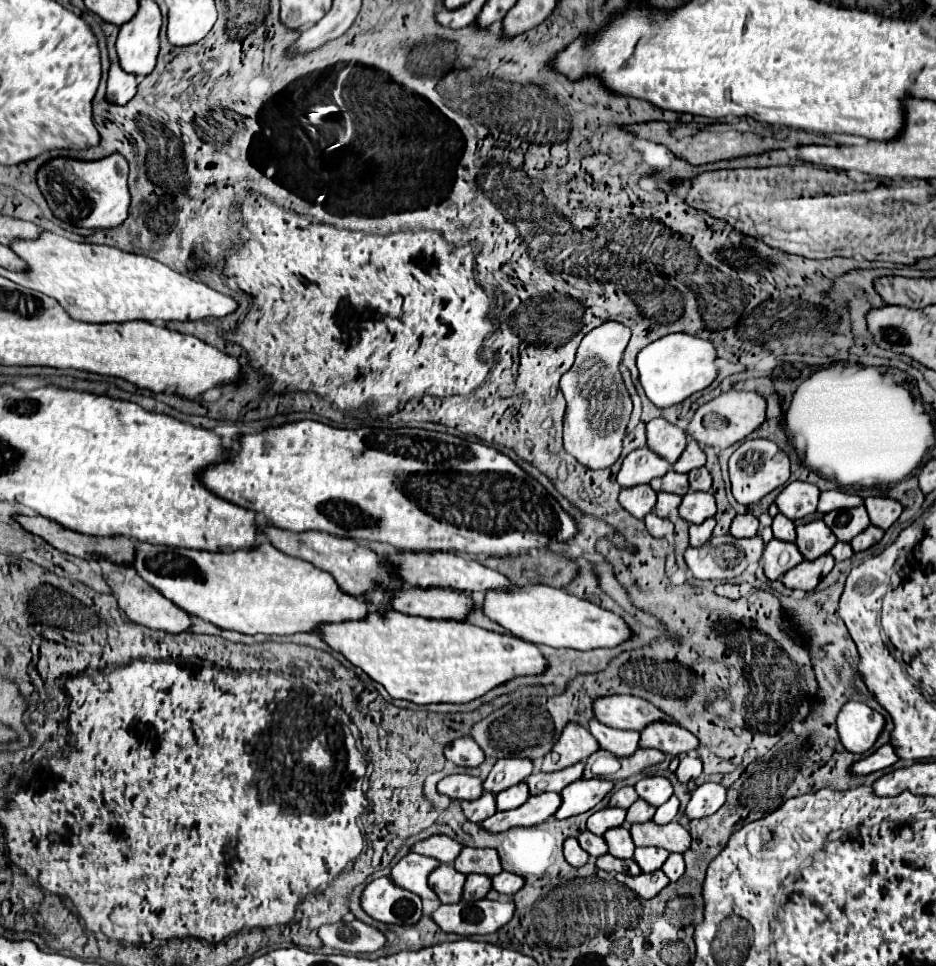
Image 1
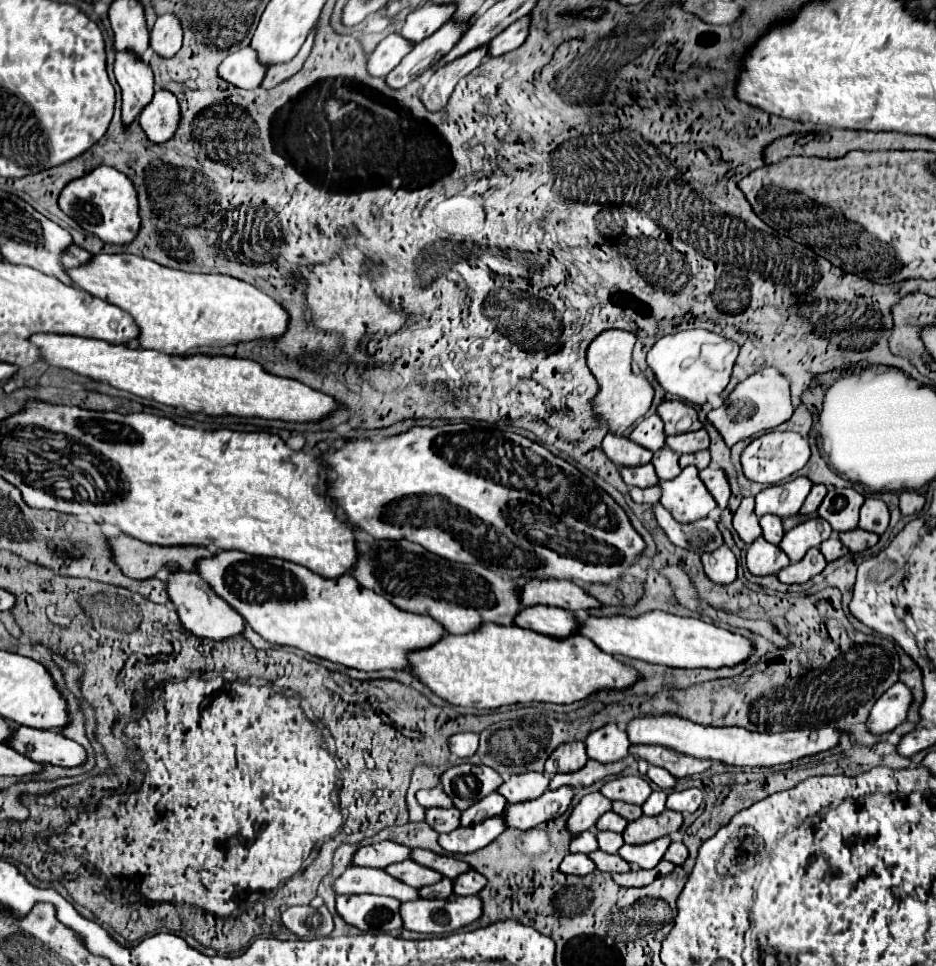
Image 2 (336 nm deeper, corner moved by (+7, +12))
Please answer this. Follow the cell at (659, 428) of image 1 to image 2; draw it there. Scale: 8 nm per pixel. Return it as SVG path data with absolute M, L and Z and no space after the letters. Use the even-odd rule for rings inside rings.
M663 401L657 407L657 413L665 423L665 433L667 435L697 431L697 429L703 427L703 423L697 417L697 411L683 401Z

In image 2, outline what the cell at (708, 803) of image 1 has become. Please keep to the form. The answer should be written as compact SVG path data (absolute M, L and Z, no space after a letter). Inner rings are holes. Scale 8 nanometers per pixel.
M685 789L685 791L671 791L667 797L667 809L679 811L683 815L695 813L703 801L703 791L701 789Z

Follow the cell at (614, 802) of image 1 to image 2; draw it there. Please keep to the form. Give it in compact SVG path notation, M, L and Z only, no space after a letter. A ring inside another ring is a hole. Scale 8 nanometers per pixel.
M589 793L573 807L565 827L573 835L589 831L591 827L595 827L597 819L607 811L611 811L611 801L601 793Z

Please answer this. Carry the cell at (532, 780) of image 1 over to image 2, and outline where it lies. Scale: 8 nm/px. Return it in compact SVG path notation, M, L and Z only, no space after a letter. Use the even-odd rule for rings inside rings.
M531 771L531 773L511 777L497 789L497 793L501 793L507 799L507 803L523 803L541 797L547 791L547 787L549 787L549 777Z

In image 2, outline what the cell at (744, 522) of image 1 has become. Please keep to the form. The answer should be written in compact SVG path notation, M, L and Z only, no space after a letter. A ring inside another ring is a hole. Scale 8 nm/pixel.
M745 497L745 499L741 501L735 517L733 517L733 527L735 527L737 535L739 535L739 539L741 539L743 543L747 543L747 545L749 545L751 541L755 541L757 537L761 537L759 517L755 515L753 507L755 507L755 499L753 499L753 497Z

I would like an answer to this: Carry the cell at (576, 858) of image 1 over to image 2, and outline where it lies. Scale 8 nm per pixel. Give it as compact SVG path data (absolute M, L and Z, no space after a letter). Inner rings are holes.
M569 853L569 855L565 855L565 859L561 861L559 871L565 873L565 875L579 875L579 877L585 877L585 875L589 875L589 873L595 871L595 865L593 865L593 861L591 861L587 855Z

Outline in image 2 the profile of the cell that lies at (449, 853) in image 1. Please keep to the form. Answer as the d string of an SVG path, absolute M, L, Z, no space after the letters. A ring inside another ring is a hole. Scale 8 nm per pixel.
M383 841L383 843L369 845L369 847L359 847L351 859L351 865L385 869L387 865L409 859L409 853L411 849L405 849L403 845L397 845L393 841Z

